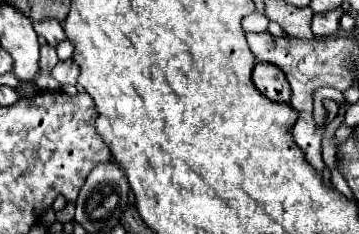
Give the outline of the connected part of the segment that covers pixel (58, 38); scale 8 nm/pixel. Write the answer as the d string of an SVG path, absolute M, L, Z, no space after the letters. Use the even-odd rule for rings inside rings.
M55 19L33 23L33 27L35 27L35 31L37 31L39 35L43 35L43 37L47 39L47 43L49 43L51 47L57 47L61 41L65 41L65 31L63 31L61 23L55 21Z

